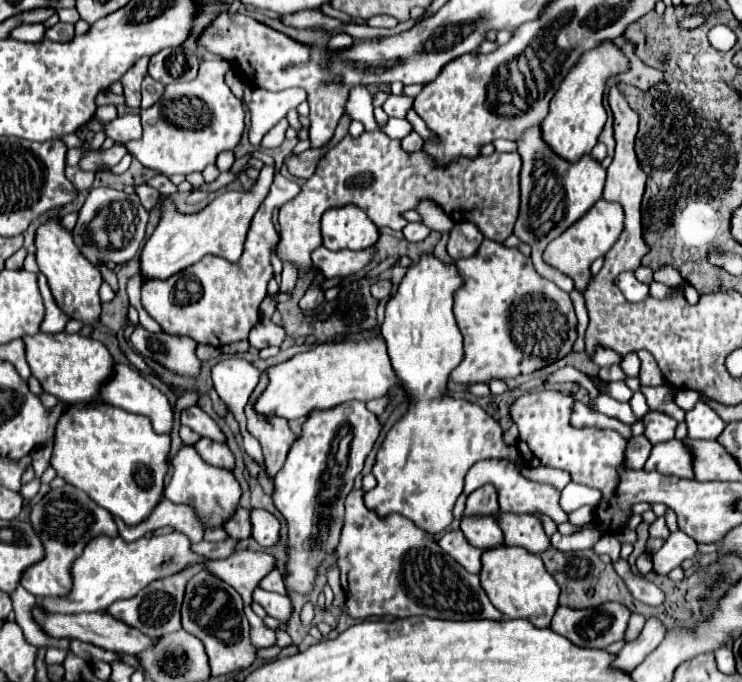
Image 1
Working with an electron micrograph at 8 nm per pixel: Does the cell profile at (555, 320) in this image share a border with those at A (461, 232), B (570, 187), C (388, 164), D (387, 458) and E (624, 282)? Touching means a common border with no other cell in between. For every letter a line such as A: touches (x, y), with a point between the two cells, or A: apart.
A: touches (473, 255)
B: touches (547, 278)
C: touches (493, 239)
D: touches (456, 320)
E: apart

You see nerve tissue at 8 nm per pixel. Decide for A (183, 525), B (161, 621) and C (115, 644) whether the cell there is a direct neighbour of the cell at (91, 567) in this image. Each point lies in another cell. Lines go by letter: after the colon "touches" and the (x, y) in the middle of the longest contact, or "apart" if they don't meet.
A: touches (185, 535)
B: touches (150, 582)
C: touches (67, 614)

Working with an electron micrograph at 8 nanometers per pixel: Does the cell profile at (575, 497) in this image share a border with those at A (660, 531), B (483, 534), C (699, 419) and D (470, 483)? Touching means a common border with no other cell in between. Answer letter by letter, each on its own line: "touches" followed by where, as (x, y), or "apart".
A: apart
B: apart
C: apart
D: touches (560, 506)

